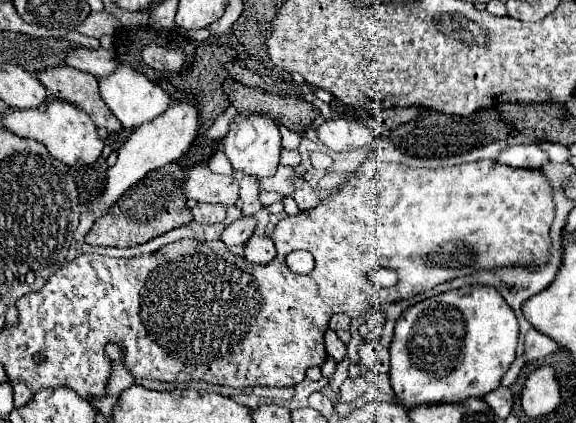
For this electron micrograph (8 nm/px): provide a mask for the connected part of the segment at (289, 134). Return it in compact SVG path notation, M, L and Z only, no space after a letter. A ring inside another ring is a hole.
M284 125L280 127L280 133L282 133L282 147L284 149L298 149L298 145L300 145L300 135L298 133L290 131Z

